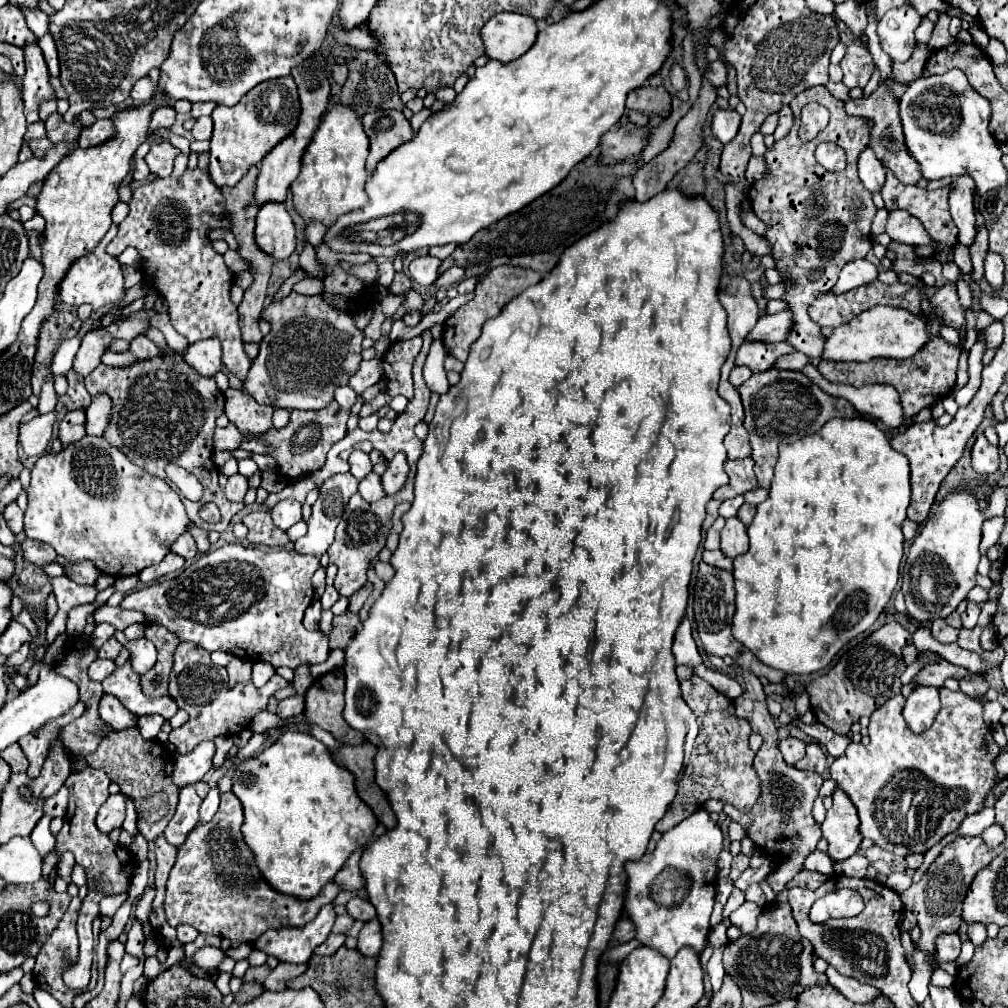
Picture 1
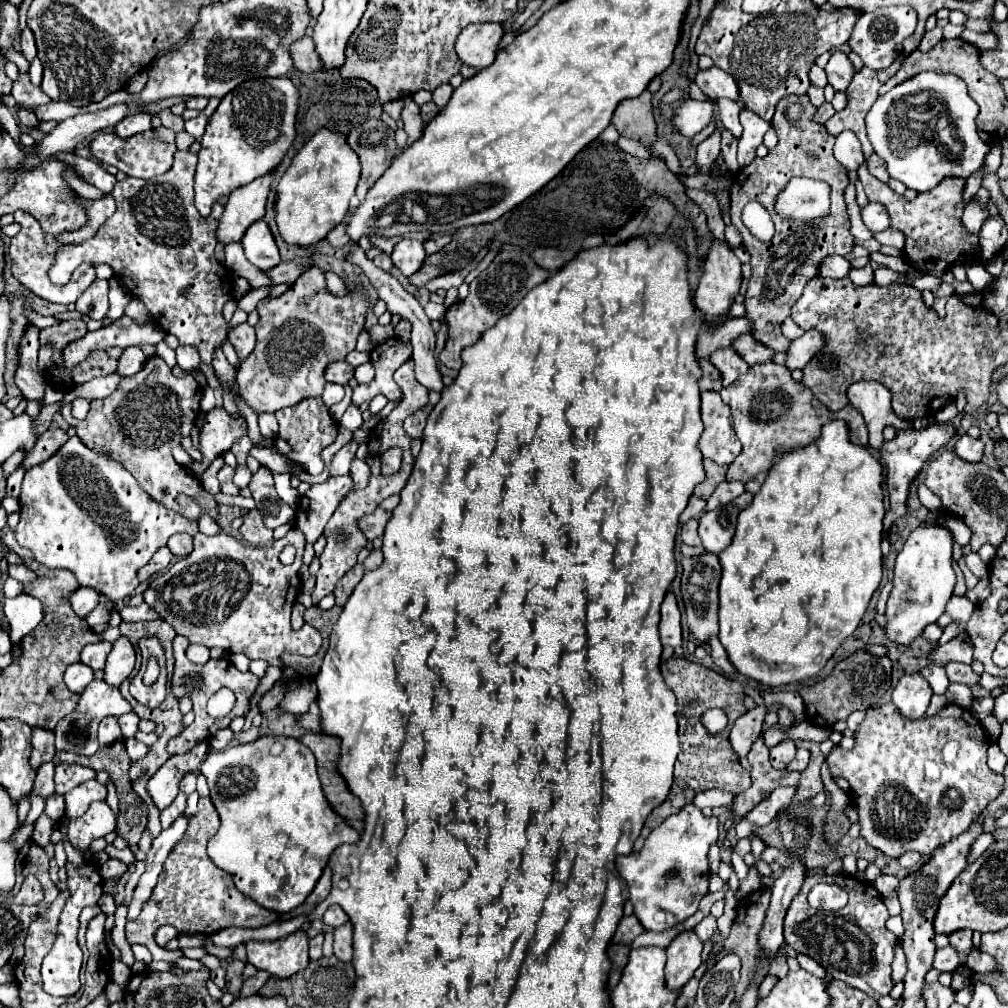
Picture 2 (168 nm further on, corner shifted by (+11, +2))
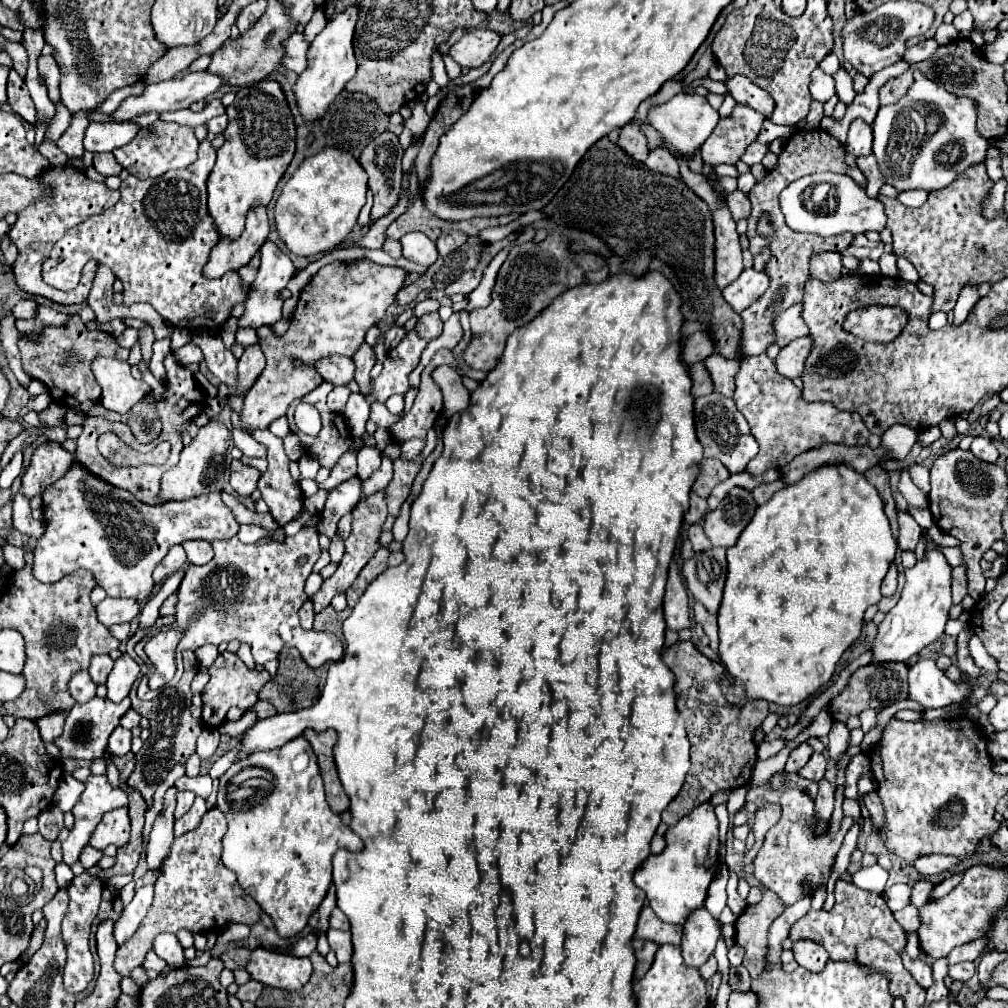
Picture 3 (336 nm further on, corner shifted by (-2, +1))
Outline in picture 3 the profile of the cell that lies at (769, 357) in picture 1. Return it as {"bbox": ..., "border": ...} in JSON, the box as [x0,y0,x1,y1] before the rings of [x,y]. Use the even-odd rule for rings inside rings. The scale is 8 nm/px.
{"bbox":[703,355,741,397],"border":[[[711,355],[703,361],[705,367],[709,367],[709,373],[713,375],[713,381],[717,385],[717,393],[731,397],[735,391],[735,375],[739,373],[741,363],[737,359],[727,359],[723,355]]]}

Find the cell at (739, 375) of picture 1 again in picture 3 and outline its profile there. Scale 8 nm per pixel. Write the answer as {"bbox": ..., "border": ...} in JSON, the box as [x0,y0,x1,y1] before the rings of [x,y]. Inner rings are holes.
{"bbox":[689,363,715,397],"border":[[[695,363],[693,367],[689,367],[689,371],[693,375],[693,395],[695,397],[703,397],[703,395],[709,395],[715,391],[713,379],[703,363]]]}

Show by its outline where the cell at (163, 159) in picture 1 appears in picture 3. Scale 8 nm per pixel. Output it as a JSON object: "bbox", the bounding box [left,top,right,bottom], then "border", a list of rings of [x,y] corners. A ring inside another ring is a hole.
{"bbox":[113,121,199,179],"border":[[[155,121],[151,127],[141,129],[131,143],[113,149],[113,155],[123,165],[123,169],[127,169],[131,175],[139,179],[149,179],[149,177],[159,177],[167,171],[183,169],[191,165],[197,159],[197,147],[199,147],[199,141],[191,127]]]}

